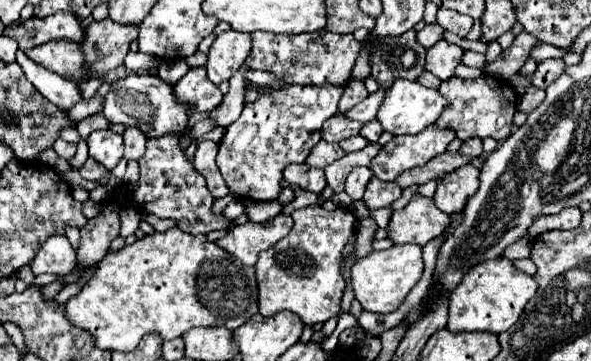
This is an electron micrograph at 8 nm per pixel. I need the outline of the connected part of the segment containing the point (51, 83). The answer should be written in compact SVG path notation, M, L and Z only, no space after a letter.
M17 51L17 63L25 71L27 79L31 79L31 83L35 83L37 91L45 99L49 99L53 105L57 105L59 109L67 111L75 103L81 101L79 87L75 85L75 81L67 81L65 77L55 75L51 71L45 71L37 63L31 63L31 59L27 59L27 55L23 51Z

